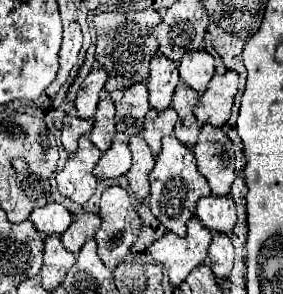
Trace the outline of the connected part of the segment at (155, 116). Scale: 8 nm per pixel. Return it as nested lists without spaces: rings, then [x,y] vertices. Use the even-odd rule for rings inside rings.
[[[151,108],[147,112],[141,136],[145,138],[145,142],[149,144],[149,148],[155,156],[161,152],[161,138],[167,134],[173,134],[175,122],[177,122],[177,112],[173,112],[171,108],[167,108],[165,112],[157,112]]]

